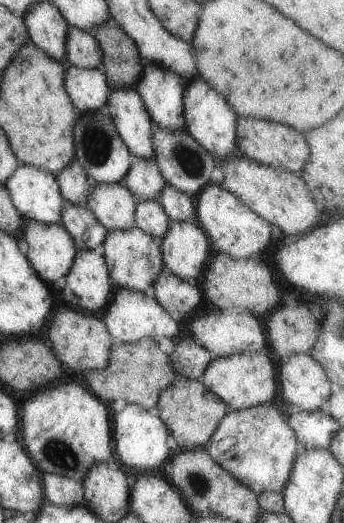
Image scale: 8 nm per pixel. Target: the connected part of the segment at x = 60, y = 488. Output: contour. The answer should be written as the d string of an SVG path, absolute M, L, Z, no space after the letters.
M41 473L40 479L44 500L52 505L64 505L64 507L86 505L81 481L54 473Z

